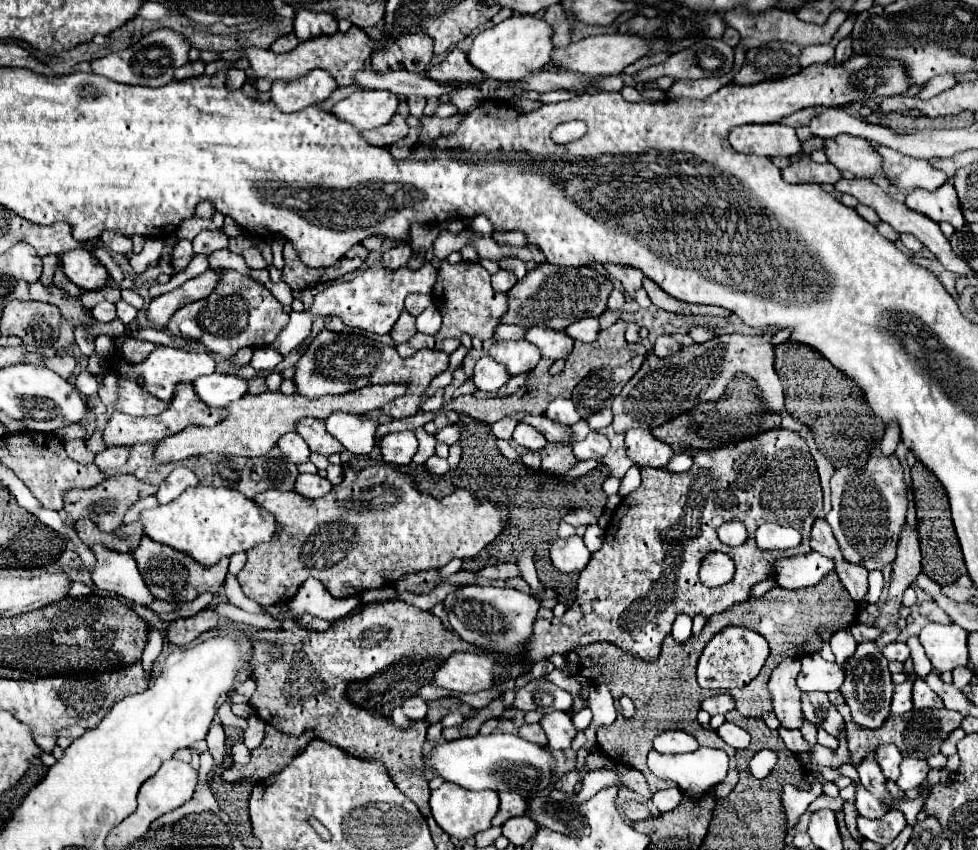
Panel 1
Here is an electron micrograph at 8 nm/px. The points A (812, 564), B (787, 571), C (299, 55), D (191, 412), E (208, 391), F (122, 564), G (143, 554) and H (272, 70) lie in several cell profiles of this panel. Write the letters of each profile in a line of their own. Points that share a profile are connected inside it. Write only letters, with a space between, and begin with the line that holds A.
A B
C H
D
E
F
G

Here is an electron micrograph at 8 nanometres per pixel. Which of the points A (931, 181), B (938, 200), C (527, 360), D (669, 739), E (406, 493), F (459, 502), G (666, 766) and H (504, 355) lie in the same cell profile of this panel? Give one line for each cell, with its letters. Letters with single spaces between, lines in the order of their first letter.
A
B
C H
D
E F
G

